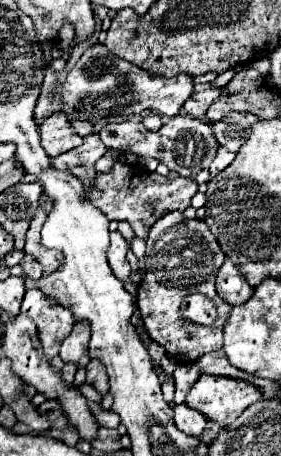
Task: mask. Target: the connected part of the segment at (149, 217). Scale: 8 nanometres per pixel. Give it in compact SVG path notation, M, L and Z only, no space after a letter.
M115 162L111 172L107 174L97 172L93 186L91 188L85 186L85 200L101 208L109 220L127 220L133 226L135 234L143 240L147 238L149 228L155 220L163 218L167 212L173 210L183 212L191 204L191 198L195 194L197 194L195 180L183 178L175 172L159 176L155 172L147 172L139 164L125 164L125 162Z

